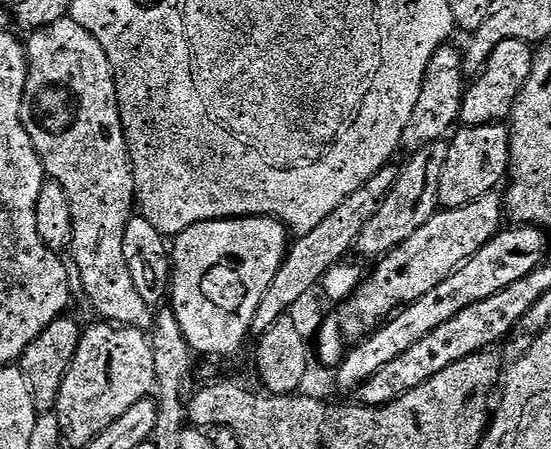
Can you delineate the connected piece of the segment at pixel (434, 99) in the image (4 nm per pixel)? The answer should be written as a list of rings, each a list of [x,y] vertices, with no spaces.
[[[449,42],[444,43],[432,54],[432,58],[428,62],[419,101],[415,104],[411,120],[408,121],[407,128],[403,130],[401,137],[401,147],[409,154],[428,149],[430,144],[444,139],[454,129],[461,117],[462,97],[465,94],[467,80],[463,78],[461,54],[451,45],[452,43]]]

